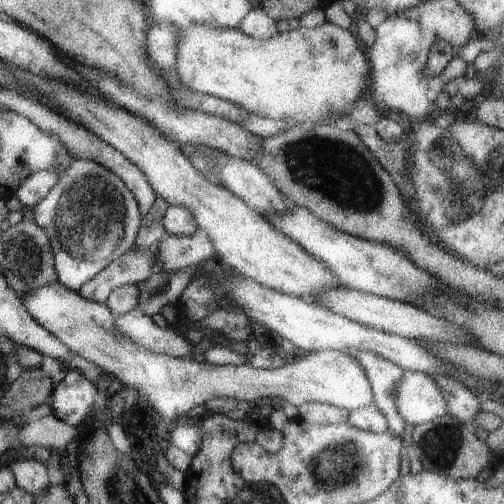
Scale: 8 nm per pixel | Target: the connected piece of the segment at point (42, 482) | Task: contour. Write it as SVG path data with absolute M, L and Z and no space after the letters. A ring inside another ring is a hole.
M15 459L8 465L8 469L12 472L16 486L31 493L34 498L49 484L45 468L37 460Z

